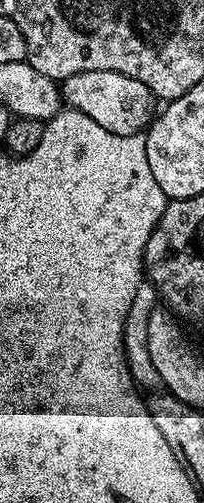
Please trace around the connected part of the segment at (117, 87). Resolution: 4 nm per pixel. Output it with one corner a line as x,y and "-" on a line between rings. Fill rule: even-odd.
89,70
76,73
61,82
63,102
75,111
80,111
117,136
141,134
154,117
155,96
142,81
125,77
111,70

